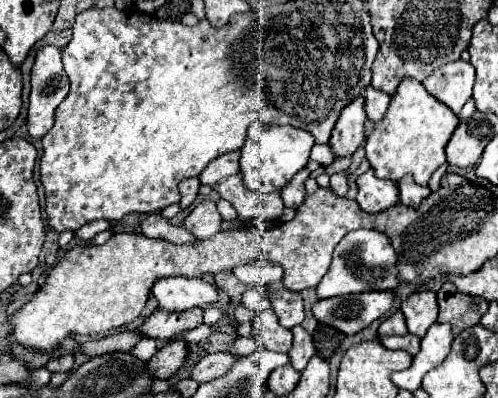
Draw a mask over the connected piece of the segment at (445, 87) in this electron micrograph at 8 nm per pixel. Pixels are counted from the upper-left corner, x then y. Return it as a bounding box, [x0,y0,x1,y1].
[425,61,475,115]

